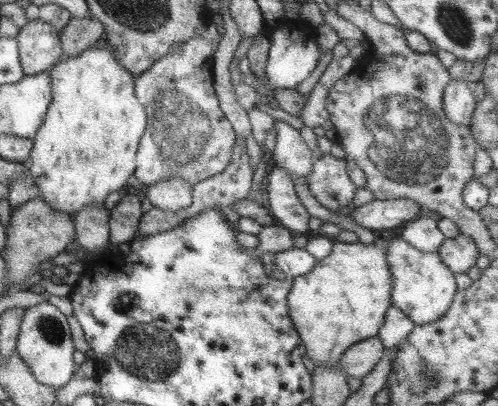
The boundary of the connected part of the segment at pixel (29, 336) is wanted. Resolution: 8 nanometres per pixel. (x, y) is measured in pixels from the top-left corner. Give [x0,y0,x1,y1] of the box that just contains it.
[16,301,76,388]

